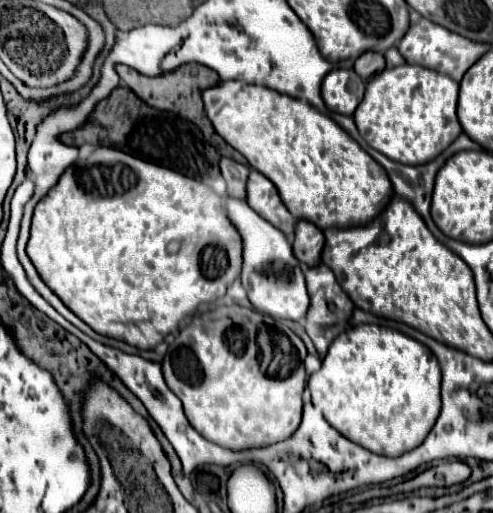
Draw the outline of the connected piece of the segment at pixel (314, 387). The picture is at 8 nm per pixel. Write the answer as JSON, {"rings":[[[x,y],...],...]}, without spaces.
{"rings":[[[377,324],[353,326],[339,334],[327,350],[321,370],[311,374],[307,386],[315,408],[323,412],[325,420],[331,422],[337,432],[363,444],[367,450],[385,456],[401,456],[403,452],[417,448],[431,432],[441,410],[441,366],[435,354],[399,330]]]}

